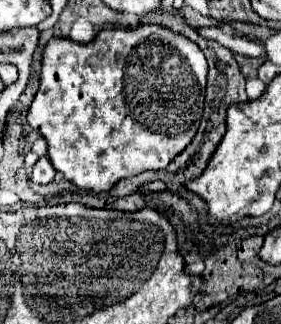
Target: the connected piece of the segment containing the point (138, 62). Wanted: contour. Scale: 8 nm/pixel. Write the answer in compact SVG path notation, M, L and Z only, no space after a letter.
M141 25L139 29L103 29L91 43L77 43L71 39L53 37L47 43L45 53L43 53L41 85L39 85L39 91L37 91L37 95L31 103L31 109L27 113L27 121L37 133L41 133L45 137L45 141L49 145L49 161L55 171L63 173L63 177L67 181L71 181L73 185L77 185L81 189L101 193L101 191L109 191L119 179L127 179L127 177L135 177L143 171L157 171L157 169L167 167L193 141L199 121L201 121L201 115L203 115L205 83L207 83L207 61L205 61L203 51L187 37L171 33L157 25Z

